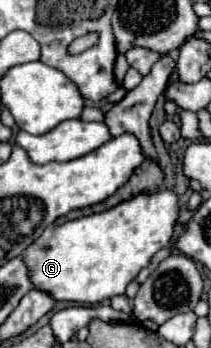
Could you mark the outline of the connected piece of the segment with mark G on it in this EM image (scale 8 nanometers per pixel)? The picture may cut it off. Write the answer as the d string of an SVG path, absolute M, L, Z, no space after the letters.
M160 190L156 194L138 194L136 198L120 202L120 206L100 214L70 220L60 226L48 226L42 236L36 238L36 242L32 242L22 254L22 260L28 268L28 278L36 290L50 294L58 302L100 304L102 300L124 294L126 286L138 276L144 266L148 266L152 254L170 244L174 224L178 220L178 208L178 196L172 190Z

